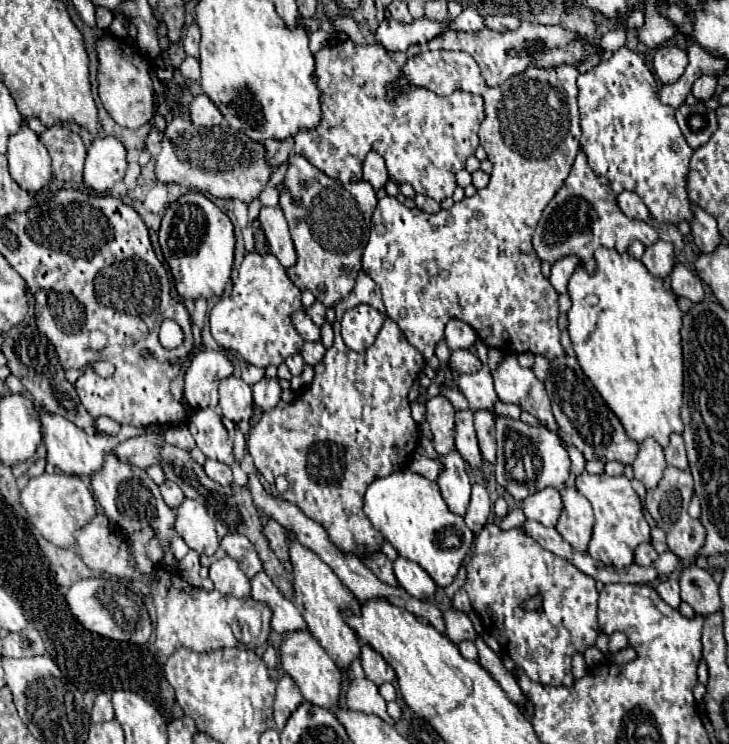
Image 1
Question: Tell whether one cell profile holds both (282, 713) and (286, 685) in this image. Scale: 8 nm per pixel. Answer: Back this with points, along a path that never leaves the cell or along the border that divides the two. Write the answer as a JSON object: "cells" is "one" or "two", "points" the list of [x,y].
{"cells":"one","points":[[286,699]]}

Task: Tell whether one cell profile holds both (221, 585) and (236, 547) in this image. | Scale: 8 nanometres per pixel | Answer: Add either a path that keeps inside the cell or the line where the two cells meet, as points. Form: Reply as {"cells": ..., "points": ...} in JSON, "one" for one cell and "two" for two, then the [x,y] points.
{"cells":"two","points":[[226,556],[237,561],[243,573],[250,578]]}

